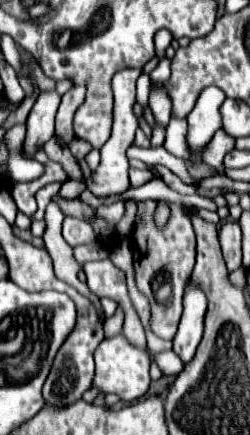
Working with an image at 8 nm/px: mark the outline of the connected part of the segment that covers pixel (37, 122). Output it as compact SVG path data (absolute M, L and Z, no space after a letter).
M55 88L53 90L43 90L39 94L39 98L37 98L33 110L29 112L29 118L27 118L25 150L29 154L35 152L37 146L41 146L49 138L53 138L53 122L55 122L59 102L61 102L61 96Z

